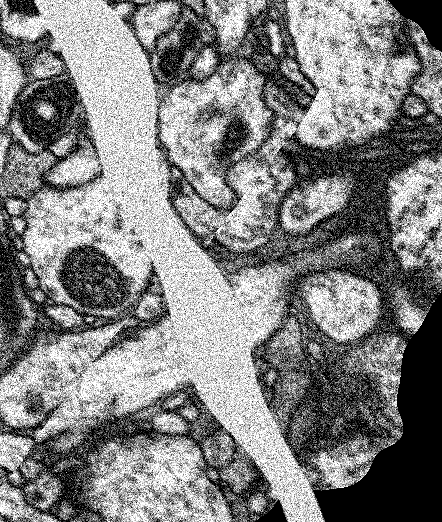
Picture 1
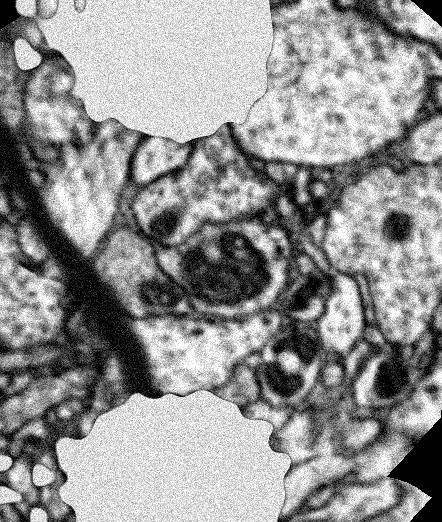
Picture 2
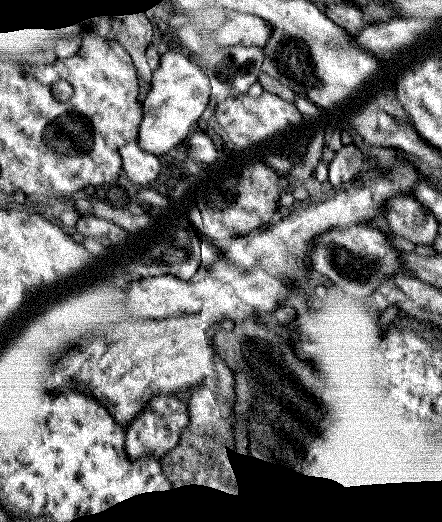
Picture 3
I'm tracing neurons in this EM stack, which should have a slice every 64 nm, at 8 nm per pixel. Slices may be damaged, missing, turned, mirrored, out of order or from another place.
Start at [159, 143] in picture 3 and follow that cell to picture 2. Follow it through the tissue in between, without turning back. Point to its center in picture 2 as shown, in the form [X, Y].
[340, 325]

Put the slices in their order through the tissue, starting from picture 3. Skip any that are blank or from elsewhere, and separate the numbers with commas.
3, 2, 1

